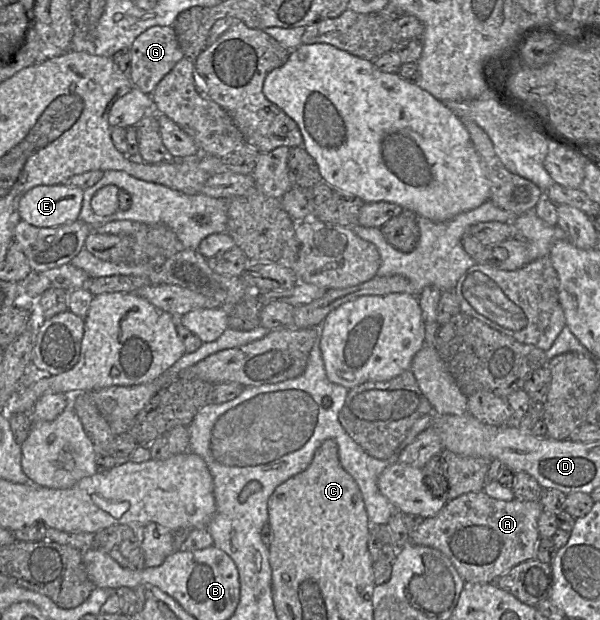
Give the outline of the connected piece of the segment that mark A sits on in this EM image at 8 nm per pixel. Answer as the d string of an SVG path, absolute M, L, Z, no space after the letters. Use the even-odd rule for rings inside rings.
M484 490L469 492L448 501L435 516L425 518L410 533L410 542L432 547L444 553L466 584L494 583L514 566L536 557L536 548L540 539L538 519L542 512L540 501L519 501L515 498L504 501L488 496Z

